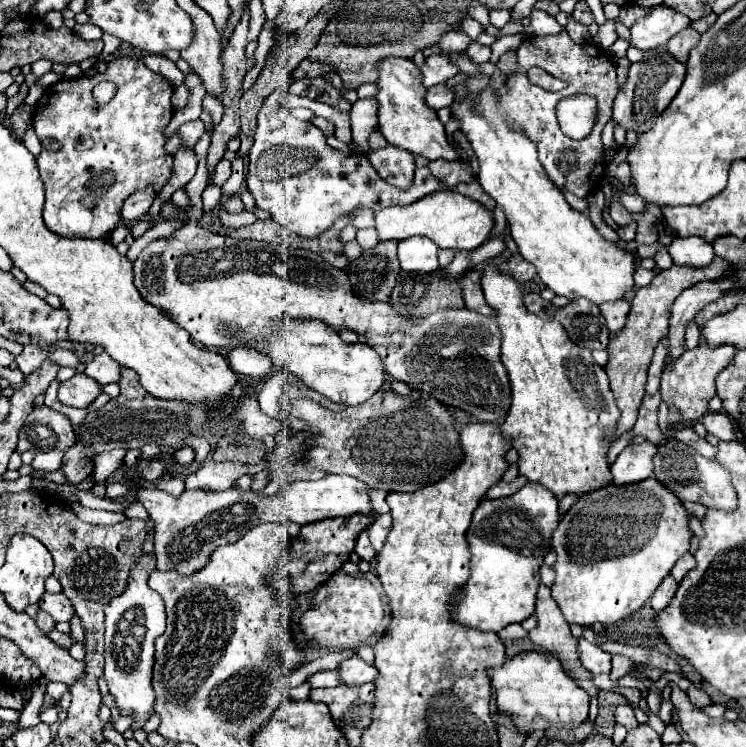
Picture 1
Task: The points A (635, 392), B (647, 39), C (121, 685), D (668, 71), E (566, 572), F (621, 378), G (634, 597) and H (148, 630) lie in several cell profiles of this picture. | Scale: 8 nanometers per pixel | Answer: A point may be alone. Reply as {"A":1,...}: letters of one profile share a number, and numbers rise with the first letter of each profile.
{"A":1,"B":2,"C":3,"D":4,"E":5,"F":1,"G":5,"H":3}

